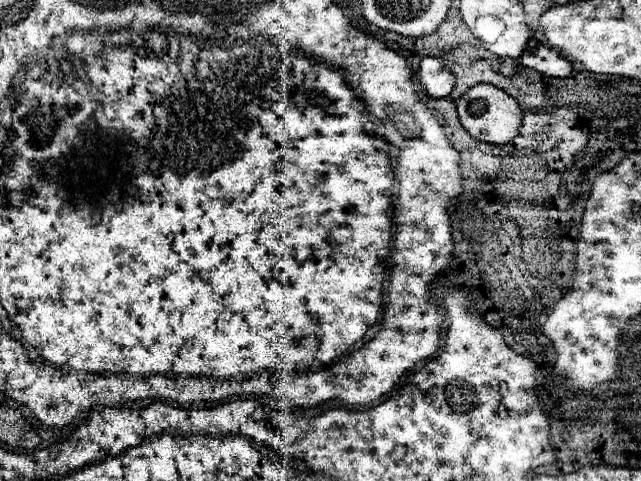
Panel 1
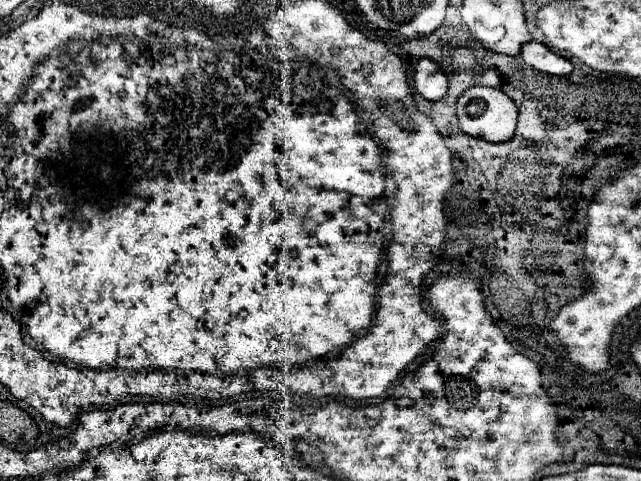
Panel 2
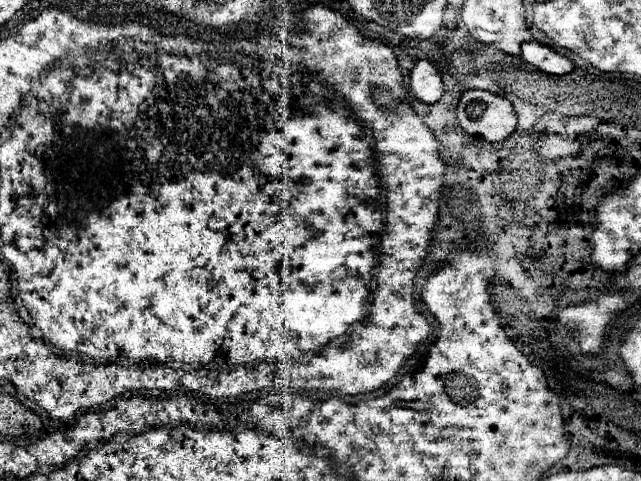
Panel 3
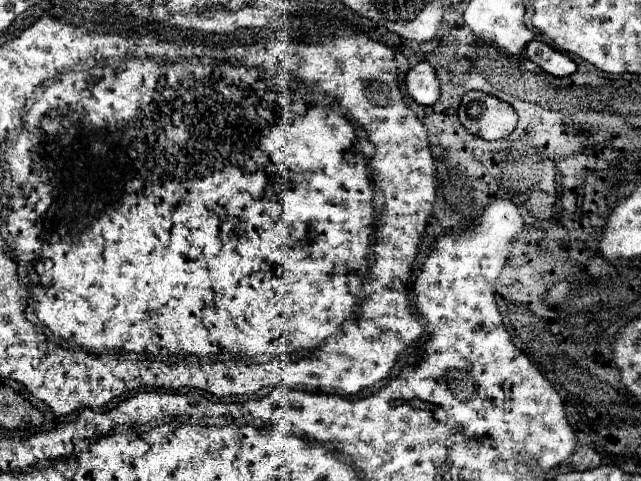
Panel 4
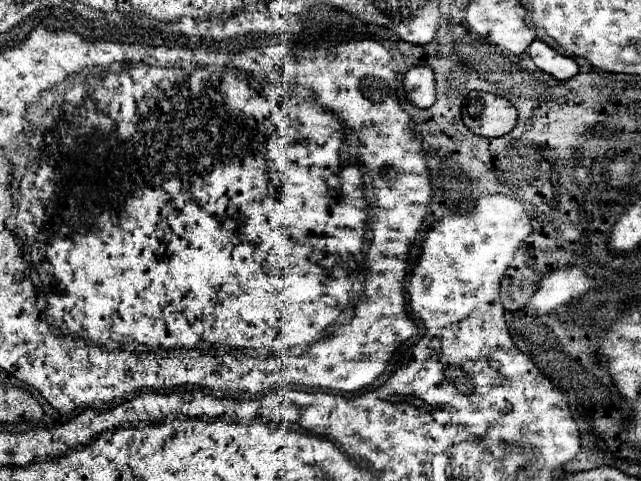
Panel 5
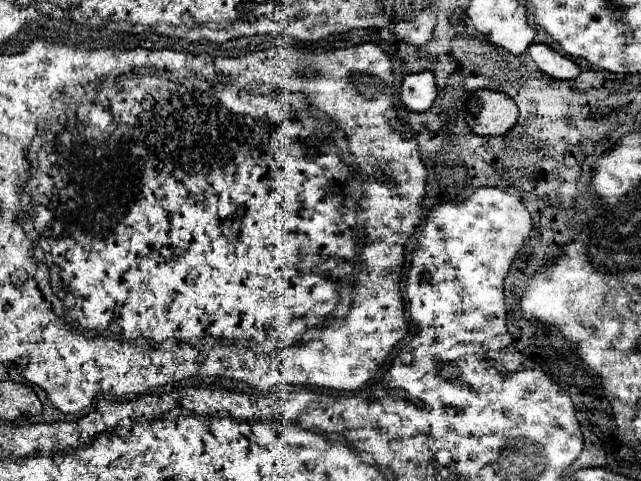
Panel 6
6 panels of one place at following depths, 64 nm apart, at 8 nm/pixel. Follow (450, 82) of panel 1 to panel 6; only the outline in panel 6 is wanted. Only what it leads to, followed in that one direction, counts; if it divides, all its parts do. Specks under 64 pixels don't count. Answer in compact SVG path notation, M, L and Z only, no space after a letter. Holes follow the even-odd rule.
M432 72L408 74L402 82L400 100L412 112L426 112L436 98L436 78Z

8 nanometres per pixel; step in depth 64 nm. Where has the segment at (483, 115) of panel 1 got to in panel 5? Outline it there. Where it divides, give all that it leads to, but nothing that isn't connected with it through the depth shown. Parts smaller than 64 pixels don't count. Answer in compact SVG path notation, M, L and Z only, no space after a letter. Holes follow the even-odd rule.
M470 92L462 108L464 124L478 136L504 136L516 126L518 110L502 96Z

